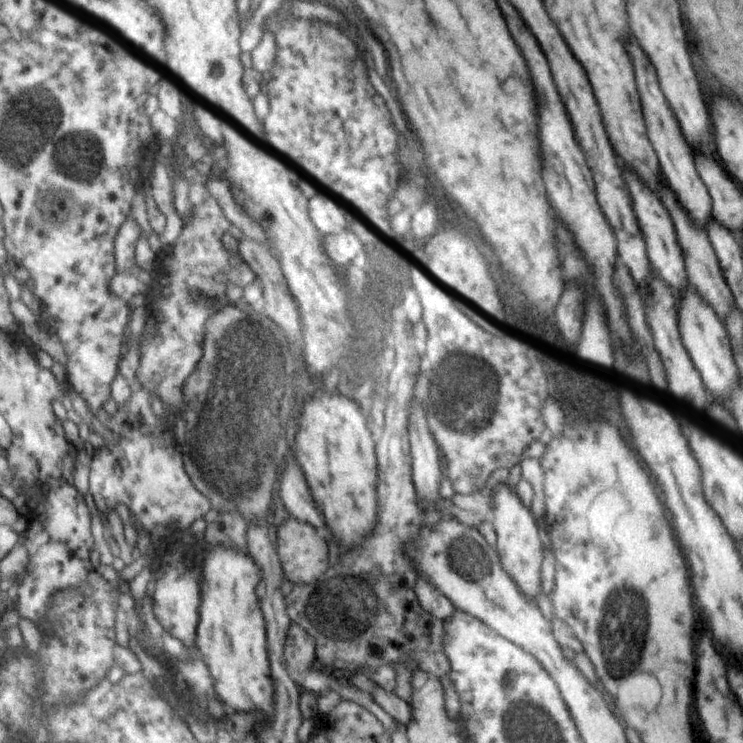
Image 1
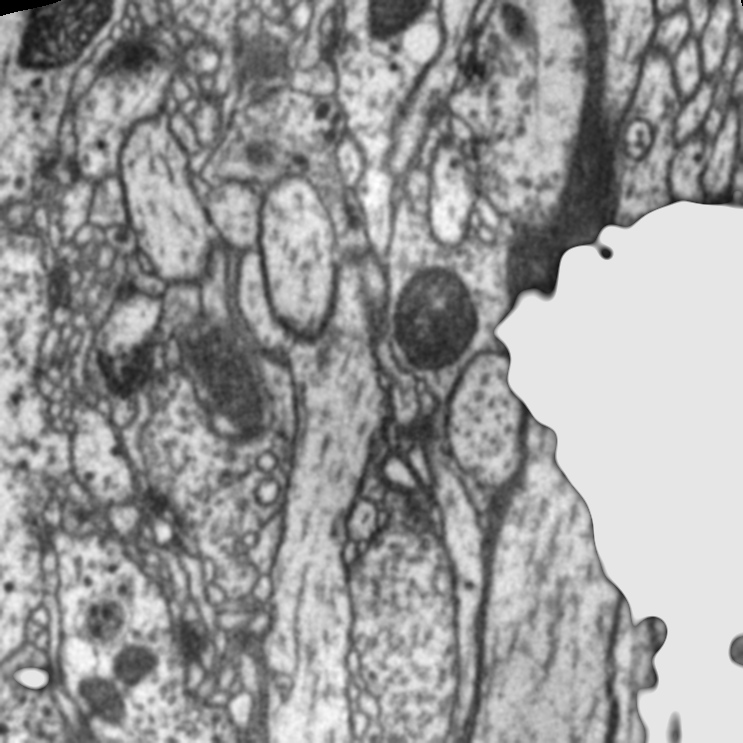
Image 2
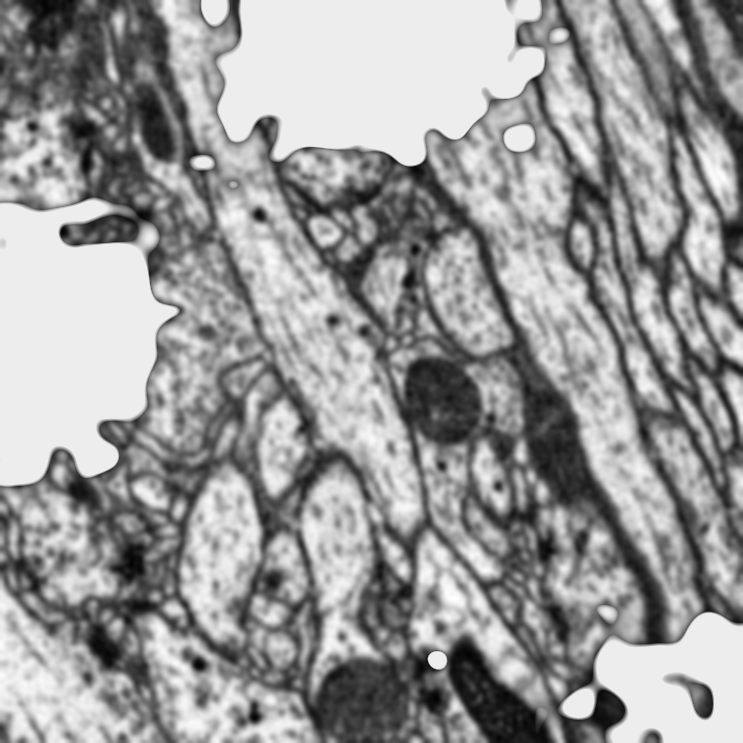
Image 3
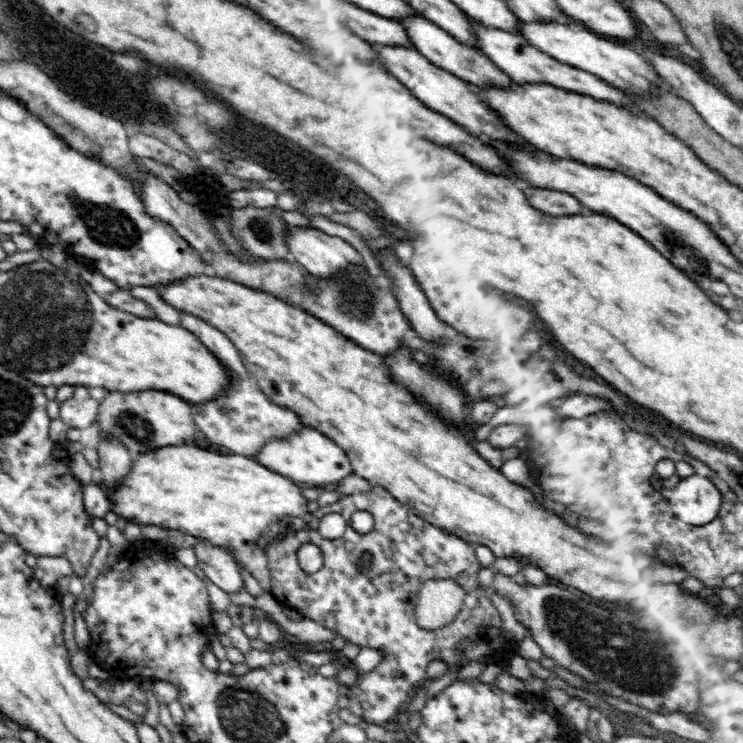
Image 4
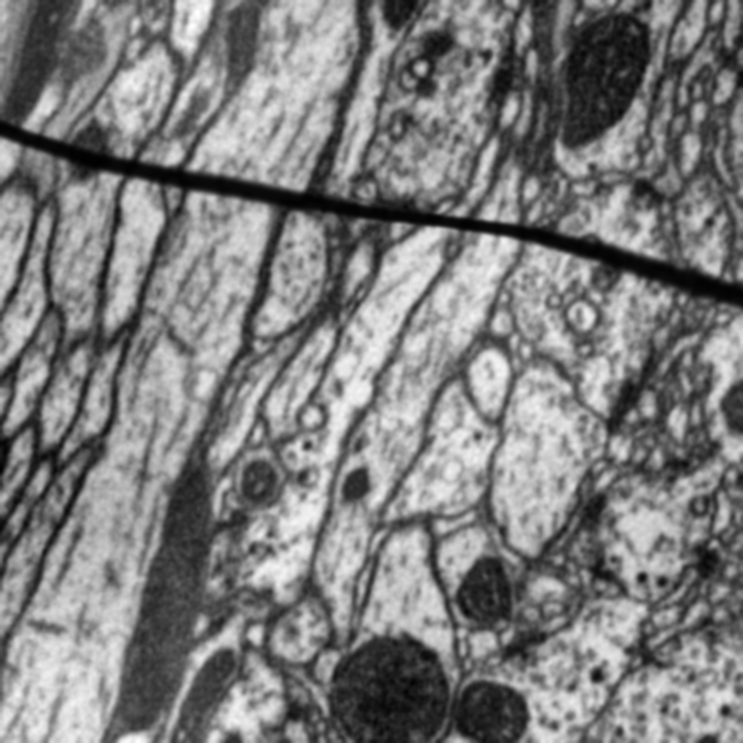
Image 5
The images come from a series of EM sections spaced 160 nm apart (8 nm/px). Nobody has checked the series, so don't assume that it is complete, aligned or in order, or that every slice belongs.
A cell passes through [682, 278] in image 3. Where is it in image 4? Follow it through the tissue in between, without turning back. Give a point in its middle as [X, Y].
[465, 61]

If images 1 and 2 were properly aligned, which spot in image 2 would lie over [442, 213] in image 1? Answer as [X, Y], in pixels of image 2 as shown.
[495, 510]

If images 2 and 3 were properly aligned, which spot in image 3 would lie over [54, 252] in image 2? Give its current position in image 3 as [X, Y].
[105, 580]

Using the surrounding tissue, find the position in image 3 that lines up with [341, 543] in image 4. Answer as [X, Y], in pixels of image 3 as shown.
[192, 364]

